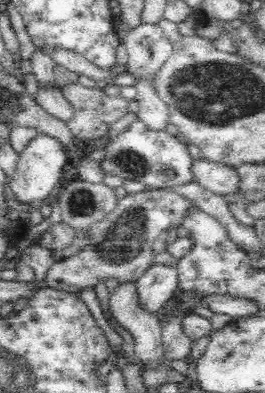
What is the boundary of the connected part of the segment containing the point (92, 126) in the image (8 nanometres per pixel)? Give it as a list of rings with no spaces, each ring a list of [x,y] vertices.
[[[78,81],[65,83],[61,88],[73,110],[65,124],[75,138],[100,139],[115,121],[128,113],[128,100],[121,95],[110,97],[99,87],[86,87]]]

